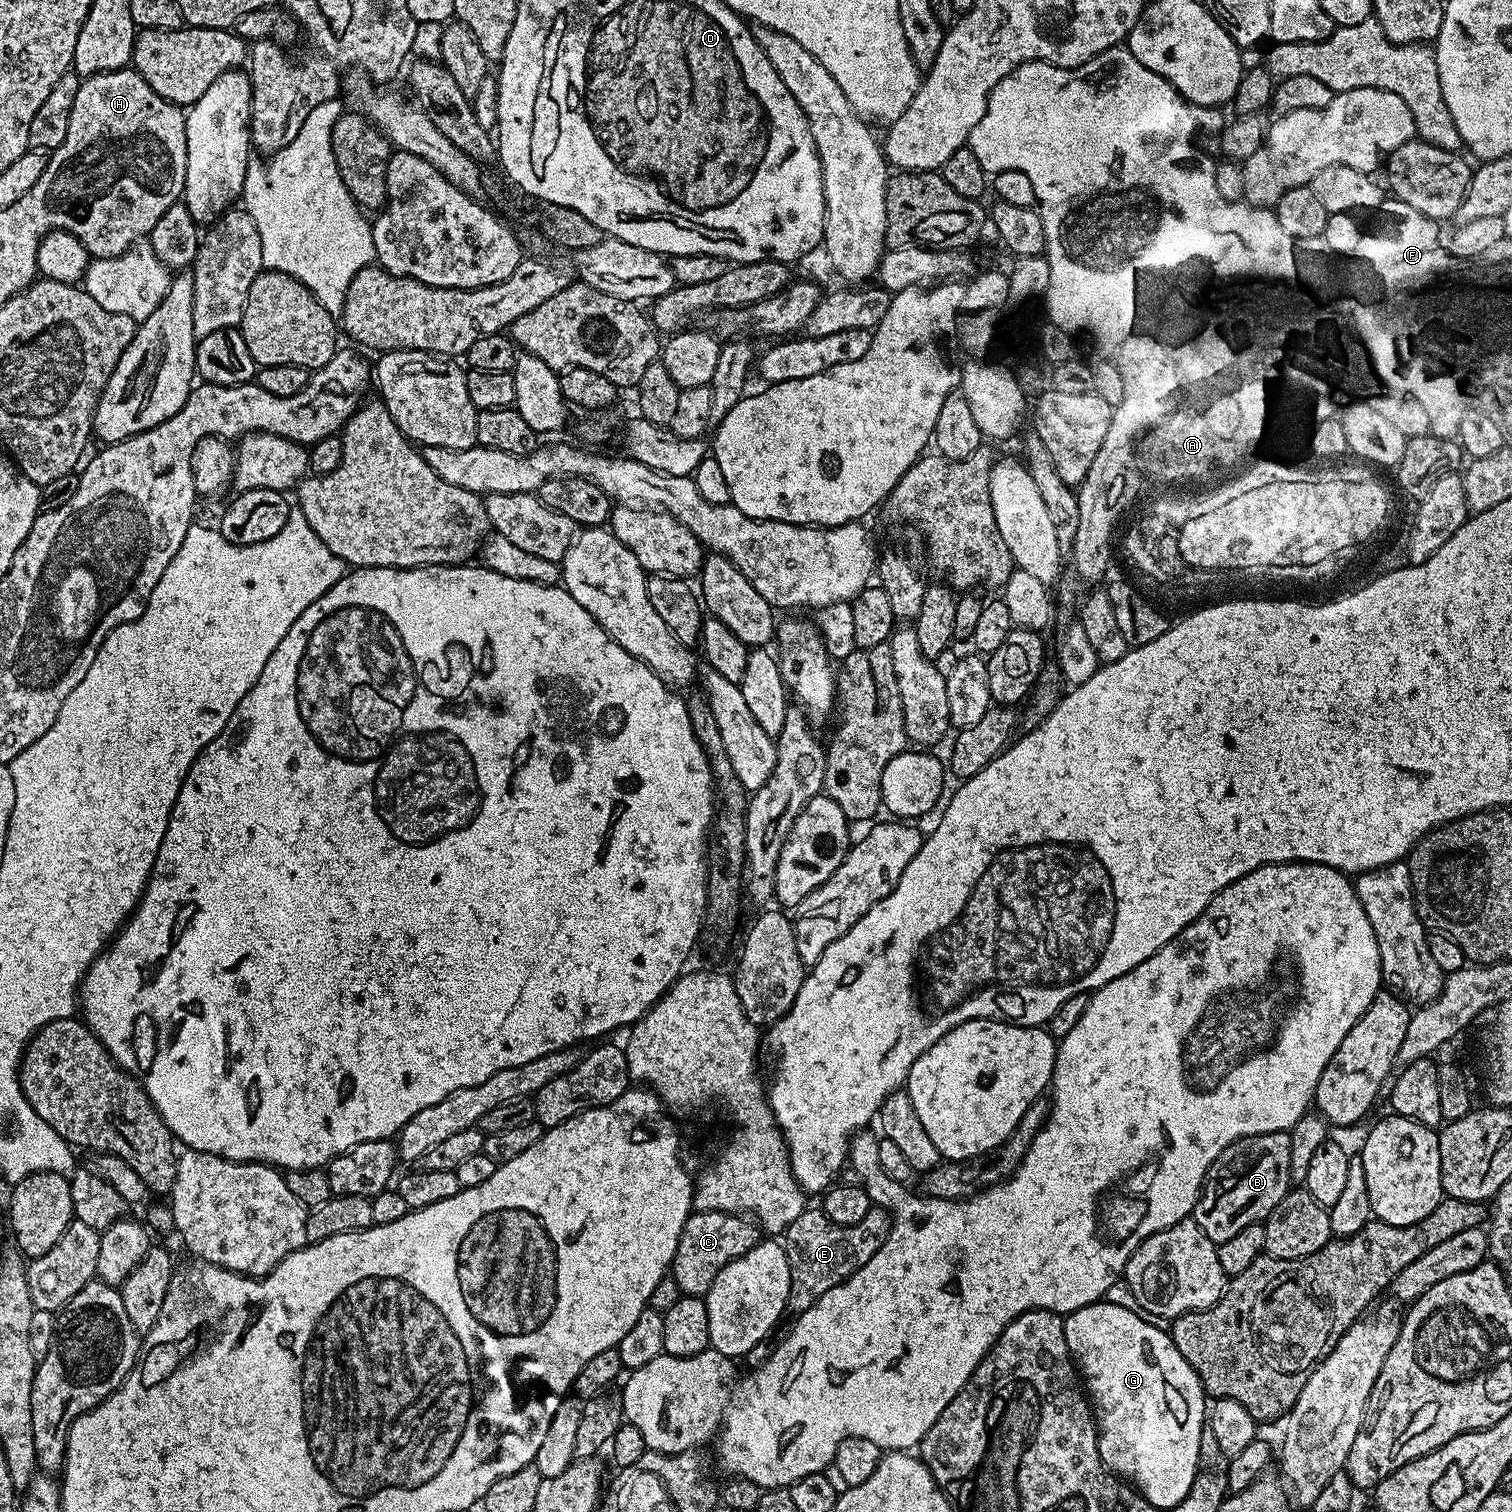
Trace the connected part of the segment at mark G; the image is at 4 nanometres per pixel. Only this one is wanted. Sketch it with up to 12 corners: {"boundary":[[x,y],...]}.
{"boundary":[[1064,1316],[1098,1454],[1154,1506],[1190,1494],[1206,1393],[1165,1329]]}

